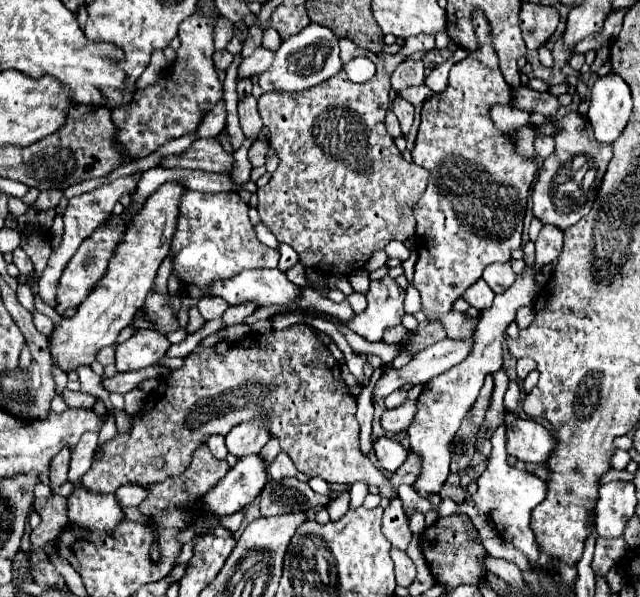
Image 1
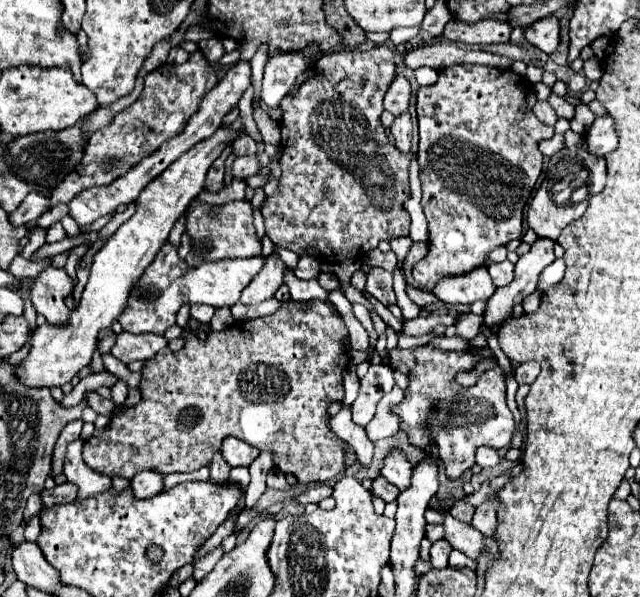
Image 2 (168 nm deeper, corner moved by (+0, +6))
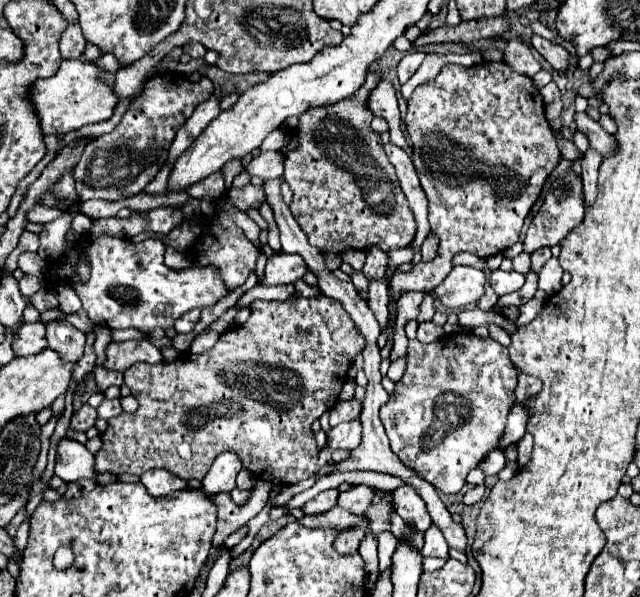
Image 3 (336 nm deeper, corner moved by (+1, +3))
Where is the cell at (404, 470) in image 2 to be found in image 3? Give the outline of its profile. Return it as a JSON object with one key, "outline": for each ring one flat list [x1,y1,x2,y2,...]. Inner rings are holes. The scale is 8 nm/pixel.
{"outline":[[400,486,398,490,394,490,394,504,396,504,396,514,406,524,412,524,418,532,428,530,428,526,432,524,424,500,416,494,412,486]]}

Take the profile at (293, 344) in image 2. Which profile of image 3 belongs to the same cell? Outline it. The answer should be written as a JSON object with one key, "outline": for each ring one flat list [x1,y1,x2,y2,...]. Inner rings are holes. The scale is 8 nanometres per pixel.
{"outline":[[324,294,314,296,314,298,300,298,300,296,292,296,284,302,266,302,266,300,254,300,250,306,252,310,250,318,242,324,236,326,232,330,226,330,224,334,220,334,220,340,204,354,196,356,196,354,184,354,174,362,158,362,158,364,134,364,132,368,128,368,124,372,124,384,130,388,132,396,138,400,138,410,134,414,120,414,112,420,108,420,108,430,102,434,102,448,96,454,96,472,112,472,112,474,122,474,122,472,130,472,130,474,138,474,142,476,146,470,152,468,166,468,172,474,184,478,184,480,202,480,204,474,208,472,208,468,212,466,214,458,226,450,234,452,242,466,252,472,258,478,266,478,268,482,274,484,298,484,300,480,306,480,314,474,316,462,318,462,318,448,316,448,316,440,314,440,314,432,312,432,312,422,318,420,324,410,330,410,336,400,338,394,346,382,346,372,350,368,350,362,364,350,366,340,360,334,360,330,356,328,356,324,352,322,352,318,348,316,348,312,344,310,344,306,338,300,332,300]]}

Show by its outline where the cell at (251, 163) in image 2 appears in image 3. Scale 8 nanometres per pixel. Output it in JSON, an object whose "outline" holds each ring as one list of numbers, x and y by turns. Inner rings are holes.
{"outline":[[262,152,258,158,246,166,250,176,260,176,262,180,268,178,282,178,284,172,284,154,282,152]]}

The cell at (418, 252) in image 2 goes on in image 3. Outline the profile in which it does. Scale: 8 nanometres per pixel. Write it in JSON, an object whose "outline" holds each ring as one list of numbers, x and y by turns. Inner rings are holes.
{"outline":[[454,266,448,278,434,292,446,308,462,310,476,304,484,294,484,274,478,268]]}

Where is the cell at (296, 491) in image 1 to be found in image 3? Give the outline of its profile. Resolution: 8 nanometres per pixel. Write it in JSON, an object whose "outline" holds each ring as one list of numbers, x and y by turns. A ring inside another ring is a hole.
{"outline":[[334,488,326,490,326,492,320,492,302,510,304,510,304,514,322,514,322,512,328,512,328,510,334,508,336,498,338,498,338,490,334,490]]}

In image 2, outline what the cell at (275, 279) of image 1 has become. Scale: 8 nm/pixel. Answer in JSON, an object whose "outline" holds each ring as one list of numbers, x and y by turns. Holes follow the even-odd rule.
{"outline":[[167,241,163,251,155,257,151,267,133,287,127,309,119,317,123,331,129,333,157,333,163,335,175,325,177,311,183,303,207,303,213,307,231,307,237,303,241,291,253,281,253,277,263,269,265,259,223,259,223,263,201,263,195,269,187,269,185,261,177,257,177,251]]}

